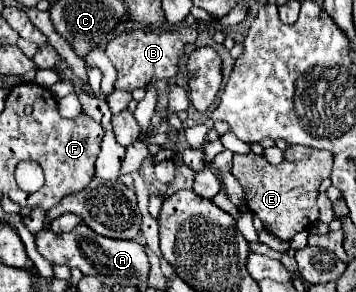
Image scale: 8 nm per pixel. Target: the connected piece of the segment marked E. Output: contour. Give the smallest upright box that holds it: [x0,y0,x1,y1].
[231,145,333,240]

